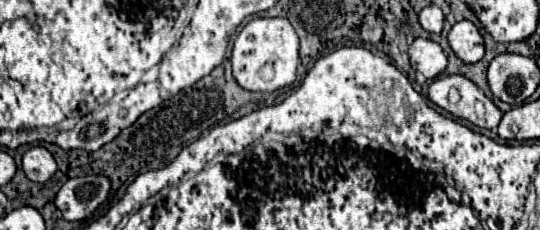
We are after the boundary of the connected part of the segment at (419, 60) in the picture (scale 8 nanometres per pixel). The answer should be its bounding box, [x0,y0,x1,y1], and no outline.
[409,38,447,78]

